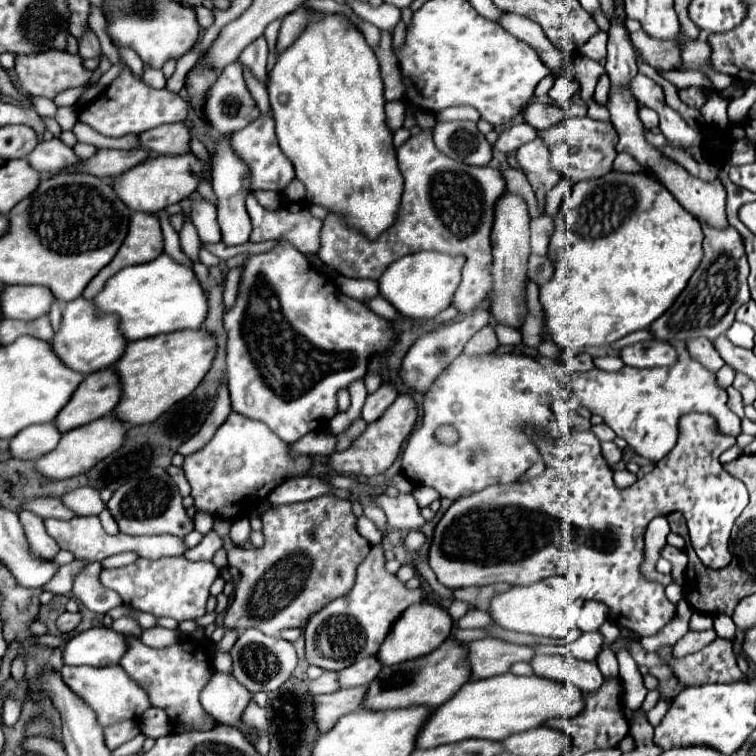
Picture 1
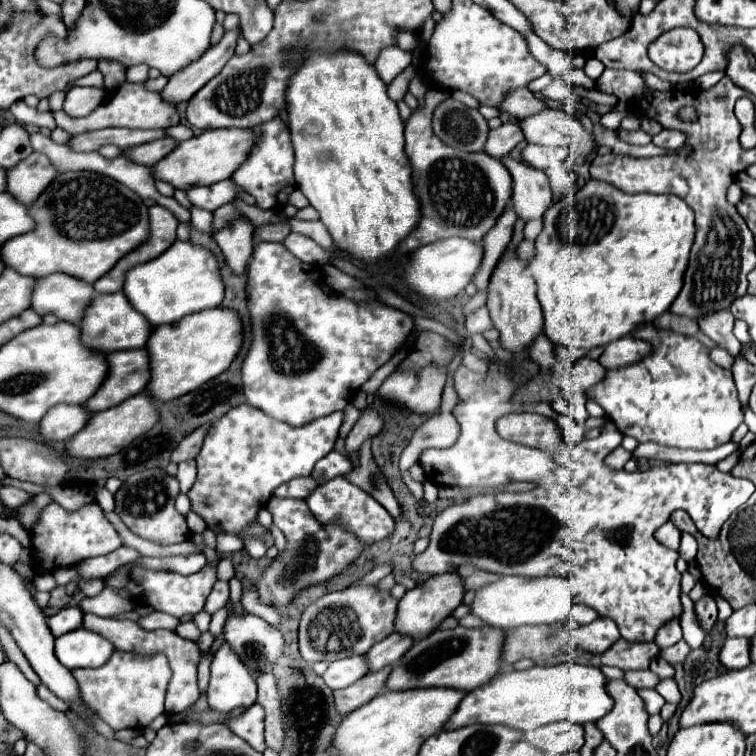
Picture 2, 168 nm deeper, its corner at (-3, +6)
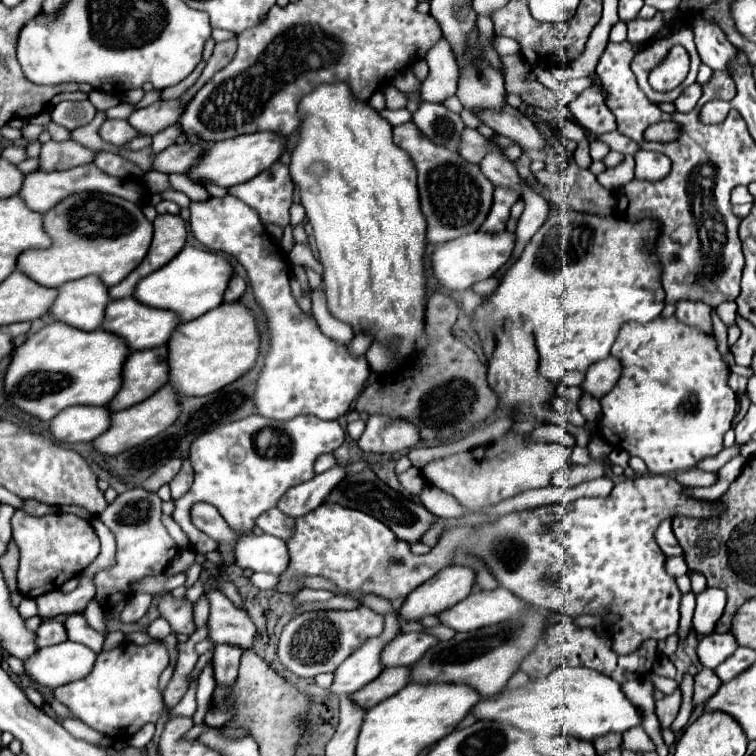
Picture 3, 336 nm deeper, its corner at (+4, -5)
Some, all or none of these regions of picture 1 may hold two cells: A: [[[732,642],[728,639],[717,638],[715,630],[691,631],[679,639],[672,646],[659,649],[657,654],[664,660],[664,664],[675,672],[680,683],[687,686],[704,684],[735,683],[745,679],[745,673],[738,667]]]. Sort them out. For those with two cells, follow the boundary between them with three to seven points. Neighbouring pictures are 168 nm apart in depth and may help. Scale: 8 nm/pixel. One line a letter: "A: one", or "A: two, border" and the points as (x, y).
A: two, border (716, 638), (699, 650), (680, 658), (673, 657), (670, 654), (672, 646)

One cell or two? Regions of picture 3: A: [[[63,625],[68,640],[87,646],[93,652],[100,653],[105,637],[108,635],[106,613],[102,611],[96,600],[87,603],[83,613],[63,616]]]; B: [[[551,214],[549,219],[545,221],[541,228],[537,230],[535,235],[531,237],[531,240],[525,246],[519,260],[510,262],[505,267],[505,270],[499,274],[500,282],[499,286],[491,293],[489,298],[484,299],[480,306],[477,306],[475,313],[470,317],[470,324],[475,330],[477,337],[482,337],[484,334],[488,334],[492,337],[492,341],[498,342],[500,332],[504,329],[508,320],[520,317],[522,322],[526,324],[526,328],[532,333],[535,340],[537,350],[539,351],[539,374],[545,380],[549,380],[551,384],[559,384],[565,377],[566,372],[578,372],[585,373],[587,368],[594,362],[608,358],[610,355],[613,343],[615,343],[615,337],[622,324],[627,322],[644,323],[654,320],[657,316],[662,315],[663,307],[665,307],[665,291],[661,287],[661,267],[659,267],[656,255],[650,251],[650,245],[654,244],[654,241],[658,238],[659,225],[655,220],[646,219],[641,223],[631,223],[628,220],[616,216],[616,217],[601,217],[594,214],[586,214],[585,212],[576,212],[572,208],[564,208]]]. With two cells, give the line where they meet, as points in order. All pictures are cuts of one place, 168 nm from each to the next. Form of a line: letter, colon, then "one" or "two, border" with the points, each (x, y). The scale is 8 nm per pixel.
A: two, border (81, 613), (94, 629), (105, 636)
B: one

